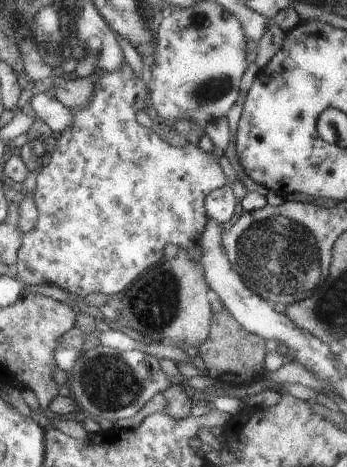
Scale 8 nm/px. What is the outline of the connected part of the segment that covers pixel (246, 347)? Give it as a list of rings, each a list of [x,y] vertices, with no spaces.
[[[225,308],[213,313],[208,337],[198,345],[199,355],[203,358],[208,376],[224,385],[238,387],[264,379],[268,373],[264,366],[267,351],[264,338],[246,331],[236,318]]]

